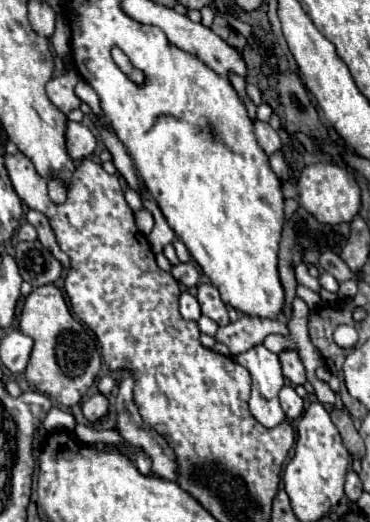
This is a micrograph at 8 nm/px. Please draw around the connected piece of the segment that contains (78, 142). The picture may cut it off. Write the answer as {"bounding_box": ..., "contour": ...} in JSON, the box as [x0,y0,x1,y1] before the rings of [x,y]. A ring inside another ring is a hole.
{"bounding_box":[67,122,97,160],"contour":[[[67,122],[67,150],[73,160],[83,160],[93,154],[97,146],[91,130],[81,122]]]}

